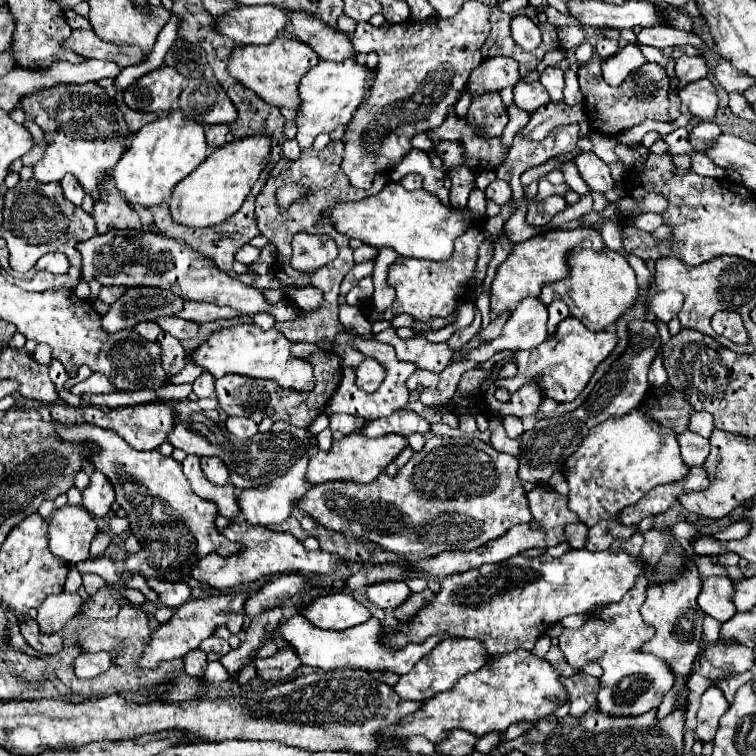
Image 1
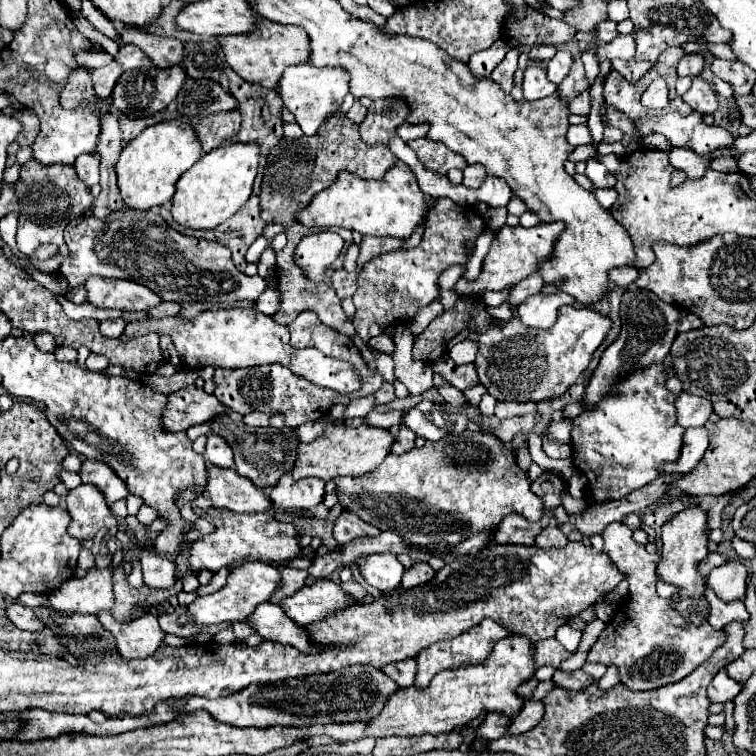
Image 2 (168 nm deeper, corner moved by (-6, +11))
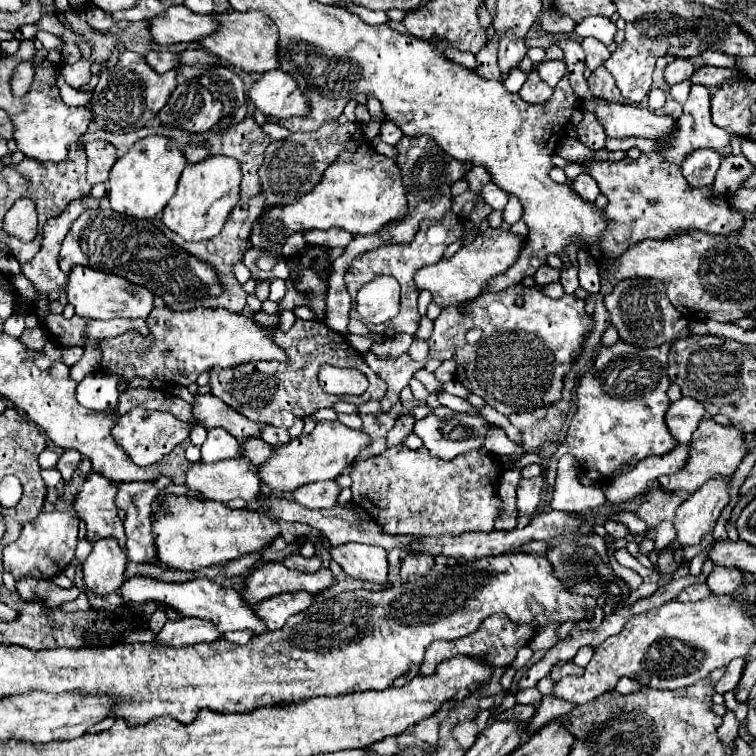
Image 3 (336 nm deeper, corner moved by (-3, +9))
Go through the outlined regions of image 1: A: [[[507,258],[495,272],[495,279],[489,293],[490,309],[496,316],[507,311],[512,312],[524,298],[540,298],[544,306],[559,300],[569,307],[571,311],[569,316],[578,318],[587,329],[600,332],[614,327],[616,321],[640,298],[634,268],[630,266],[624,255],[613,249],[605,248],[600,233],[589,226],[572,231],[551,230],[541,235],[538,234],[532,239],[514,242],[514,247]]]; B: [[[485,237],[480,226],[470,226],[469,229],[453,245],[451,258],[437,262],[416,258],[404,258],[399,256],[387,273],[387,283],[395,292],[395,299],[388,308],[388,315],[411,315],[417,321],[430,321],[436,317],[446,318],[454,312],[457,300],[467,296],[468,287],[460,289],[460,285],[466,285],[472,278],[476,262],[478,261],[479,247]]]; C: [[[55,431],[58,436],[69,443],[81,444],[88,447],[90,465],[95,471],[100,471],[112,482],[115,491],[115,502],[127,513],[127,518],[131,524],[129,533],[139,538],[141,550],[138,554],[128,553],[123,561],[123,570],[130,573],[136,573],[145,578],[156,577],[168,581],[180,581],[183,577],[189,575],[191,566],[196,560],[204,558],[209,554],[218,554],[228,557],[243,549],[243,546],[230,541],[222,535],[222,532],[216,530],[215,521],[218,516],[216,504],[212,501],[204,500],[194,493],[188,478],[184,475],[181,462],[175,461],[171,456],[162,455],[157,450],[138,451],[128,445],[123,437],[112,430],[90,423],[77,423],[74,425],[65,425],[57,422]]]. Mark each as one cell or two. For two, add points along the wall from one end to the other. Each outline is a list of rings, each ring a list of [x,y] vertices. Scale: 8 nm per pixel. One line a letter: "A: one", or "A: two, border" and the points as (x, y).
A: two, border (604, 249), (575, 247), (566, 256), (567, 275), (549, 282), (539, 292), (539, 297)
B: one
C: one

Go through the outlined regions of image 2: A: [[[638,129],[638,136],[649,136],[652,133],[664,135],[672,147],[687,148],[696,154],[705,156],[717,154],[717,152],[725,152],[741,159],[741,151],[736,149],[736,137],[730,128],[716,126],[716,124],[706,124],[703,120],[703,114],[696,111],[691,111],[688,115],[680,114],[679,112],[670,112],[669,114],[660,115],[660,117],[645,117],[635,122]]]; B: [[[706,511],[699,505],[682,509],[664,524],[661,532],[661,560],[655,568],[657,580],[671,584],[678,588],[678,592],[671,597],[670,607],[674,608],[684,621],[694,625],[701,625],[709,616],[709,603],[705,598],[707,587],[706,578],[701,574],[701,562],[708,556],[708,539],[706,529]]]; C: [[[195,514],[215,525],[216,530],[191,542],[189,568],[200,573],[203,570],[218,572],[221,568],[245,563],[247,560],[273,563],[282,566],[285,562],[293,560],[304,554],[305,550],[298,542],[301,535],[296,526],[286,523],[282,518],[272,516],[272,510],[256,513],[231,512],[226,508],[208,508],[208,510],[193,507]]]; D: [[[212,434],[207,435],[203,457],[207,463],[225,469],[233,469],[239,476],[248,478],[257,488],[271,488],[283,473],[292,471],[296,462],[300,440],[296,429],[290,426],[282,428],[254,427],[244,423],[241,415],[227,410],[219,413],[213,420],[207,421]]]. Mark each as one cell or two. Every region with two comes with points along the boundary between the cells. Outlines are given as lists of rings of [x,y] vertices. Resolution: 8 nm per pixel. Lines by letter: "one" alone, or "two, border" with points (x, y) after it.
A: one
B: one
C: one
D: two, border (212, 433), (219, 435), (232, 450), (234, 469)

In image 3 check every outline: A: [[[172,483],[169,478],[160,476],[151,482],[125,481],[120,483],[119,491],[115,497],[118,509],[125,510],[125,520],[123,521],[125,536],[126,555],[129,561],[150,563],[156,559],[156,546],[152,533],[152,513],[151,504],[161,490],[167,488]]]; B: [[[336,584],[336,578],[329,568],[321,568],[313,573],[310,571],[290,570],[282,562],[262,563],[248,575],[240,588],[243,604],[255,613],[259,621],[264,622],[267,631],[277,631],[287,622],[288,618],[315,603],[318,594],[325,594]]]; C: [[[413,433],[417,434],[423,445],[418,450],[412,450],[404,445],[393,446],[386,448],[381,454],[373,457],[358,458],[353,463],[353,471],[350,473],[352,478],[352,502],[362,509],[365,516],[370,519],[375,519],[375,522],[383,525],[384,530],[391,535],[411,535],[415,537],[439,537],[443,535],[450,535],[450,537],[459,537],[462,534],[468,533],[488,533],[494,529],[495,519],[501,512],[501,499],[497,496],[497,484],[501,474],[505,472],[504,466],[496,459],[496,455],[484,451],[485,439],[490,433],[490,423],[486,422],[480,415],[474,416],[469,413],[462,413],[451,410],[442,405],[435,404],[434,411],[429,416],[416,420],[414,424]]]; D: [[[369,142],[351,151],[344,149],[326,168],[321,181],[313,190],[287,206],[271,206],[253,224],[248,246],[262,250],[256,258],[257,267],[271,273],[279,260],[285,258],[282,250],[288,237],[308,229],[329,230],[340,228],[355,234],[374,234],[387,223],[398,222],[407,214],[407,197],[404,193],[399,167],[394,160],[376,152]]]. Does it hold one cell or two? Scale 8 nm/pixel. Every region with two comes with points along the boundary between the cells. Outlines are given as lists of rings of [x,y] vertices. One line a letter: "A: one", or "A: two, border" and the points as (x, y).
A: one
B: two, border (314, 597), (306, 592), (282, 592), (264, 597), (256, 602), (250, 602), (243, 598)
C: two, border (424, 446), (435, 457), (443, 460), (450, 460), (471, 449), (483, 449)
D: one

